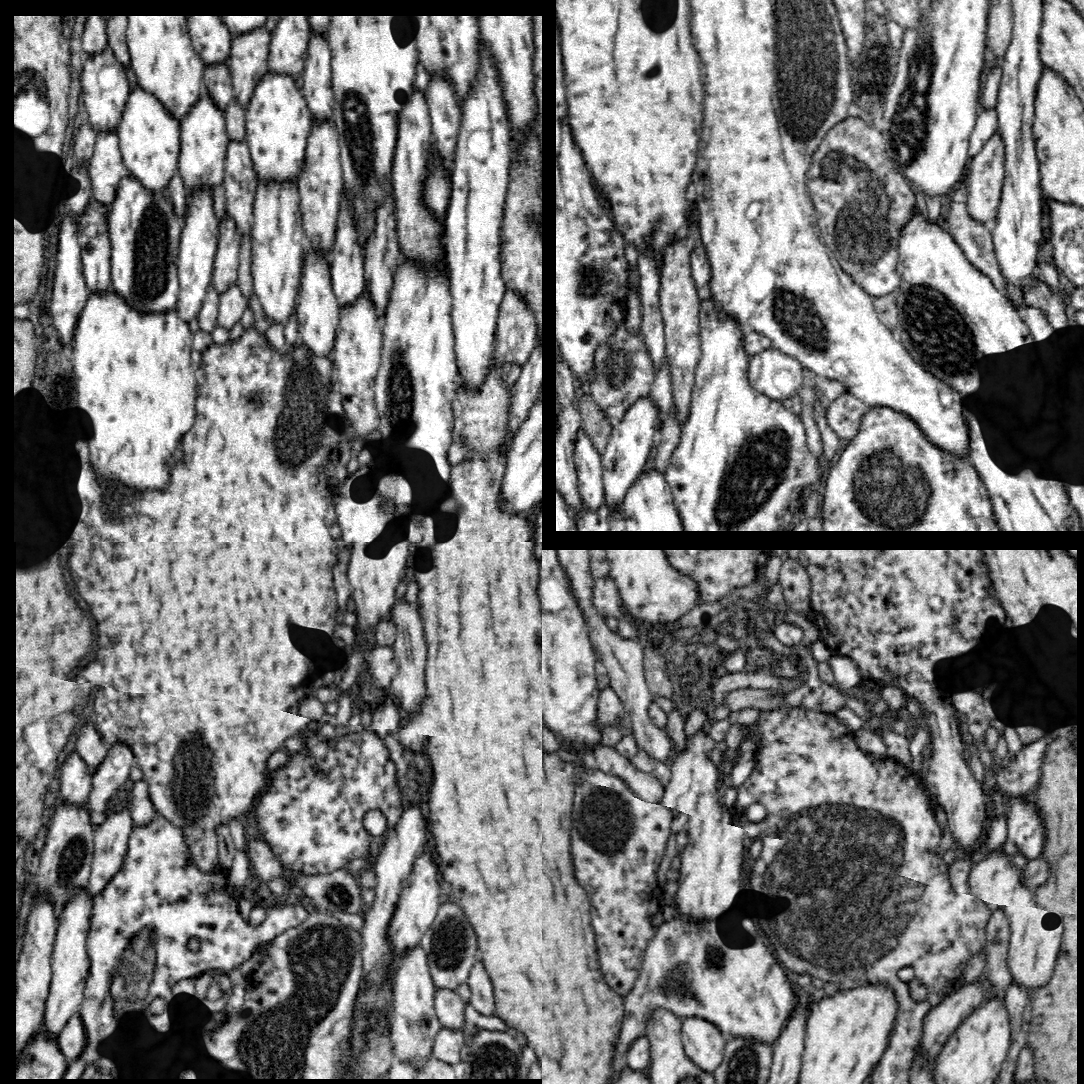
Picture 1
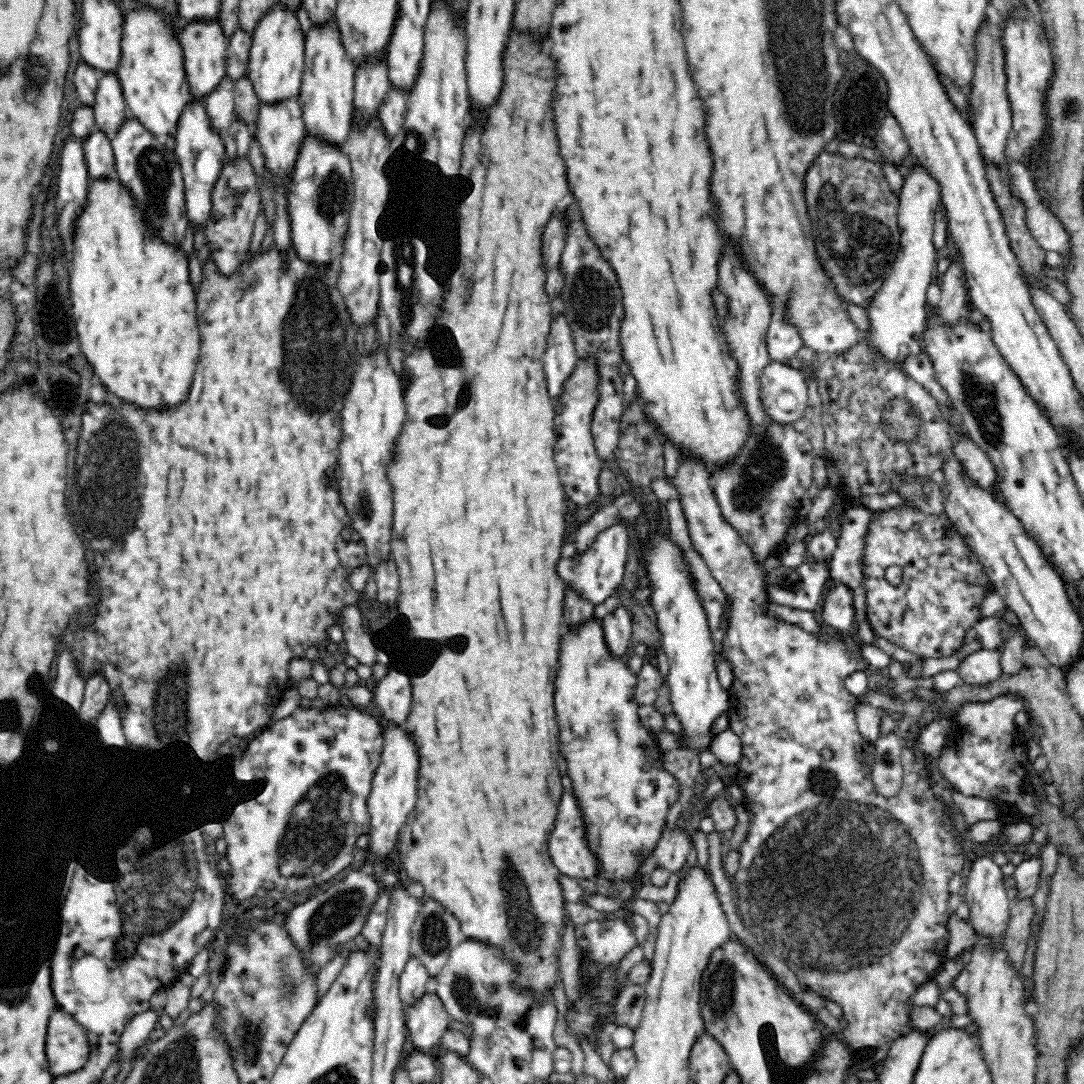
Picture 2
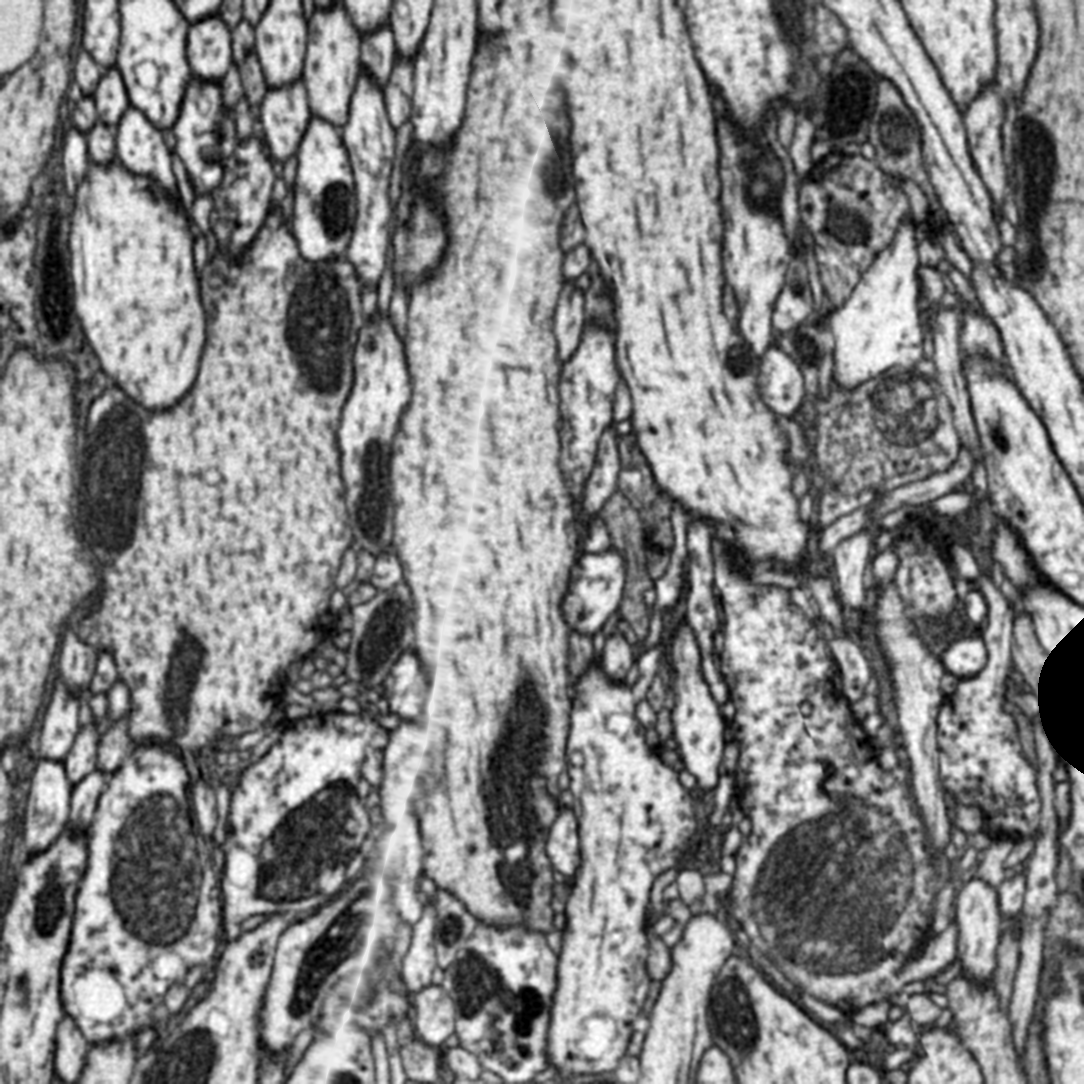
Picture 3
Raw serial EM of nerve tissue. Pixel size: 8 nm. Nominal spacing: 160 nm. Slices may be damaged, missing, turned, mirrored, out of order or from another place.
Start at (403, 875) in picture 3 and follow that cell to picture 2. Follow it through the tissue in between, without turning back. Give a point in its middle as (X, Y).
(391, 1035)

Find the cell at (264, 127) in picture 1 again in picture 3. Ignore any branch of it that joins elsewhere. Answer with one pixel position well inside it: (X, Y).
(281, 37)

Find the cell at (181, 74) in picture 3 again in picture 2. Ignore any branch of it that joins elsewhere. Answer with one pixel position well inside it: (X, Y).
(153, 72)

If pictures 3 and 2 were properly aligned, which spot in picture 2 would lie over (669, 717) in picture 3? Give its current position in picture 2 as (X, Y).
(664, 714)

